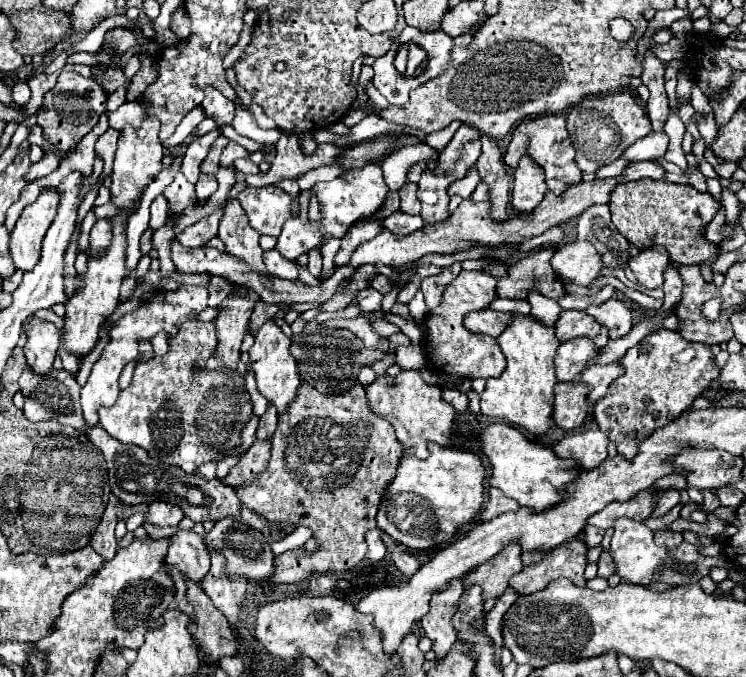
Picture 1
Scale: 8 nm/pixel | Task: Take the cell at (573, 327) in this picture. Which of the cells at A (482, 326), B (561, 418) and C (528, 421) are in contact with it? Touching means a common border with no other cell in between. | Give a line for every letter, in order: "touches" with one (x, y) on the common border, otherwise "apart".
A: apart
B: apart
C: touches (556, 335)

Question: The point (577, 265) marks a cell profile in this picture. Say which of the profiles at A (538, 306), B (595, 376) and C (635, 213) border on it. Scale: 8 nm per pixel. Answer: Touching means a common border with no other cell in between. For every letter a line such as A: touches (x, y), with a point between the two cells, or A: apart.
A: apart
B: apart
C: apart

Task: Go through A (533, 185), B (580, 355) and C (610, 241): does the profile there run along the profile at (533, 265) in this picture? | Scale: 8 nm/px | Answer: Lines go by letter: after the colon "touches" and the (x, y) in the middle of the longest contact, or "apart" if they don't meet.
A: apart
B: apart
C: apart

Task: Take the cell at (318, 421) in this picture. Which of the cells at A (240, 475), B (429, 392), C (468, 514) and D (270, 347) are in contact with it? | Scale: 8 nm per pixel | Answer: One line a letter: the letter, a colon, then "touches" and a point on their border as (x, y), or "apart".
A: touches (261, 473)
B: touches (384, 419)
C: touches (388, 488)
D: touches (293, 401)

